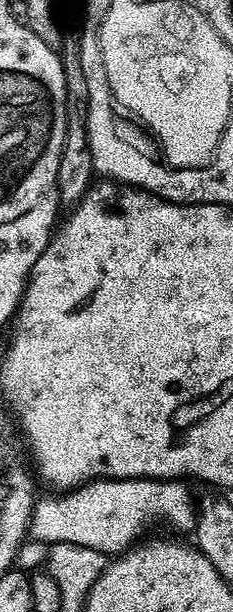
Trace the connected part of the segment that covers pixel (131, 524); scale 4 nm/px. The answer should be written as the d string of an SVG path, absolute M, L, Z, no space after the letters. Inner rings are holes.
M91 480L89 484L61 495L64 496L61 500L54 496L48 496L45 500L37 499L28 520L27 535L49 546L56 543L74 543L107 554L119 554L137 543L139 536L136 535L151 520L170 520L178 528L193 527L194 508L192 512L192 496L186 485L187 483L179 480Z

